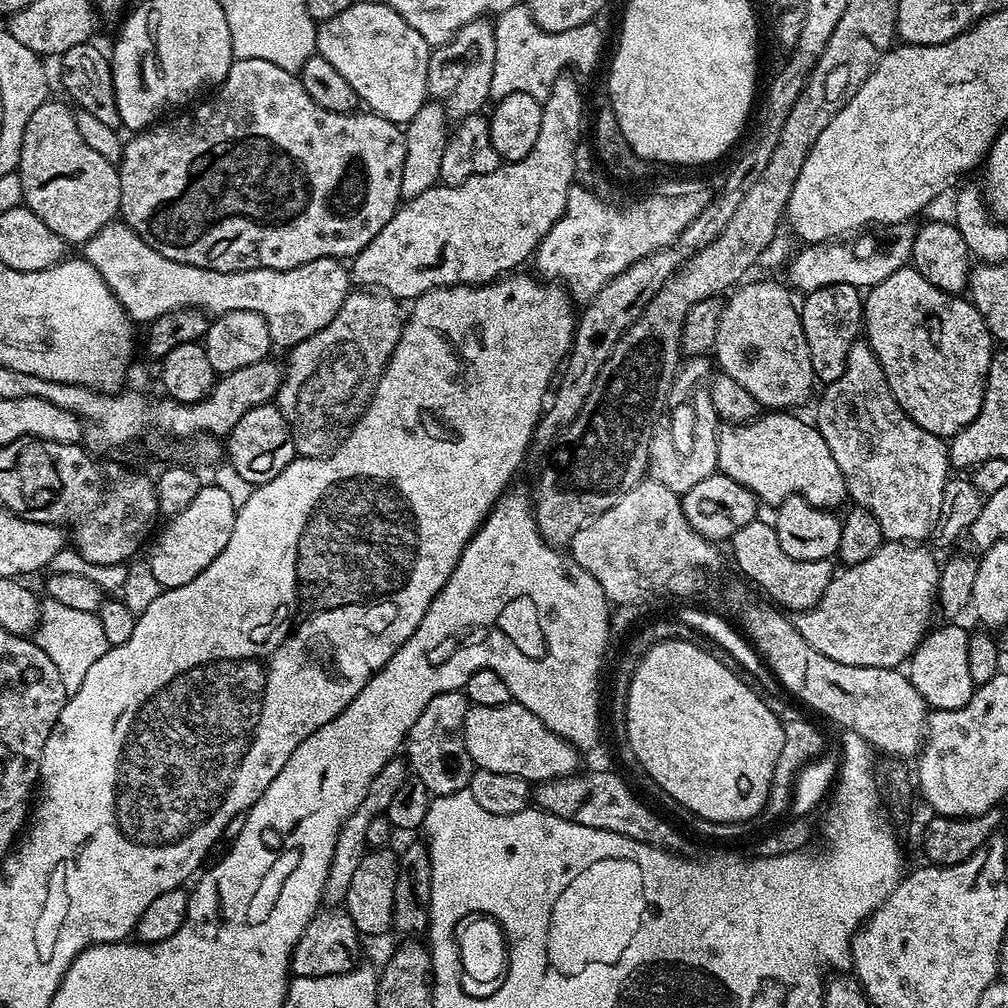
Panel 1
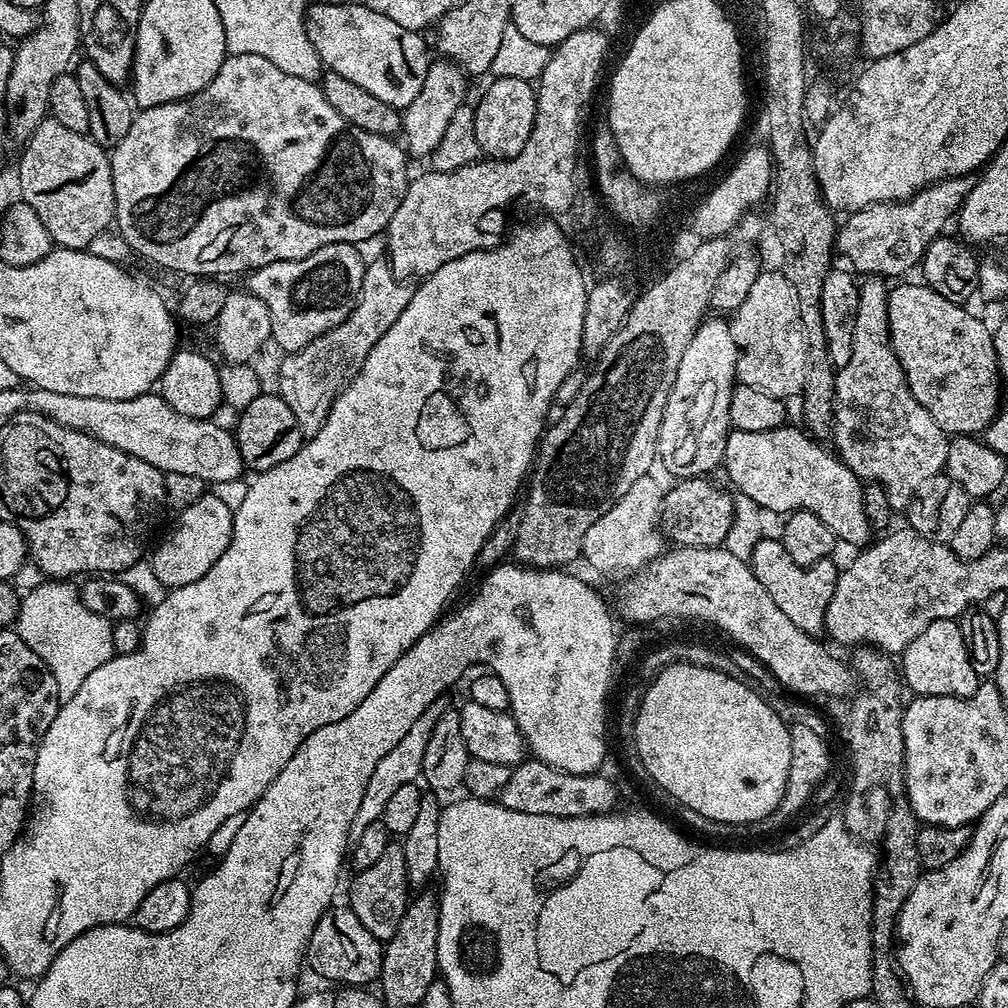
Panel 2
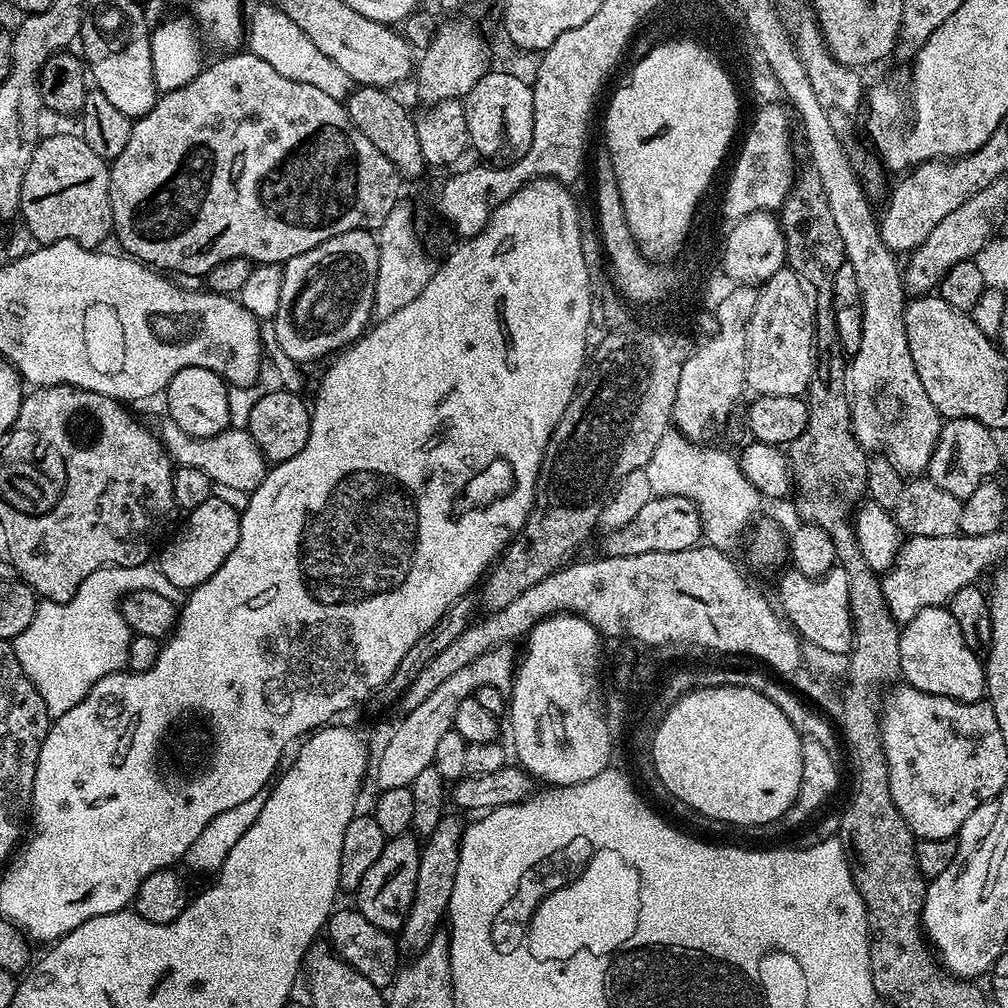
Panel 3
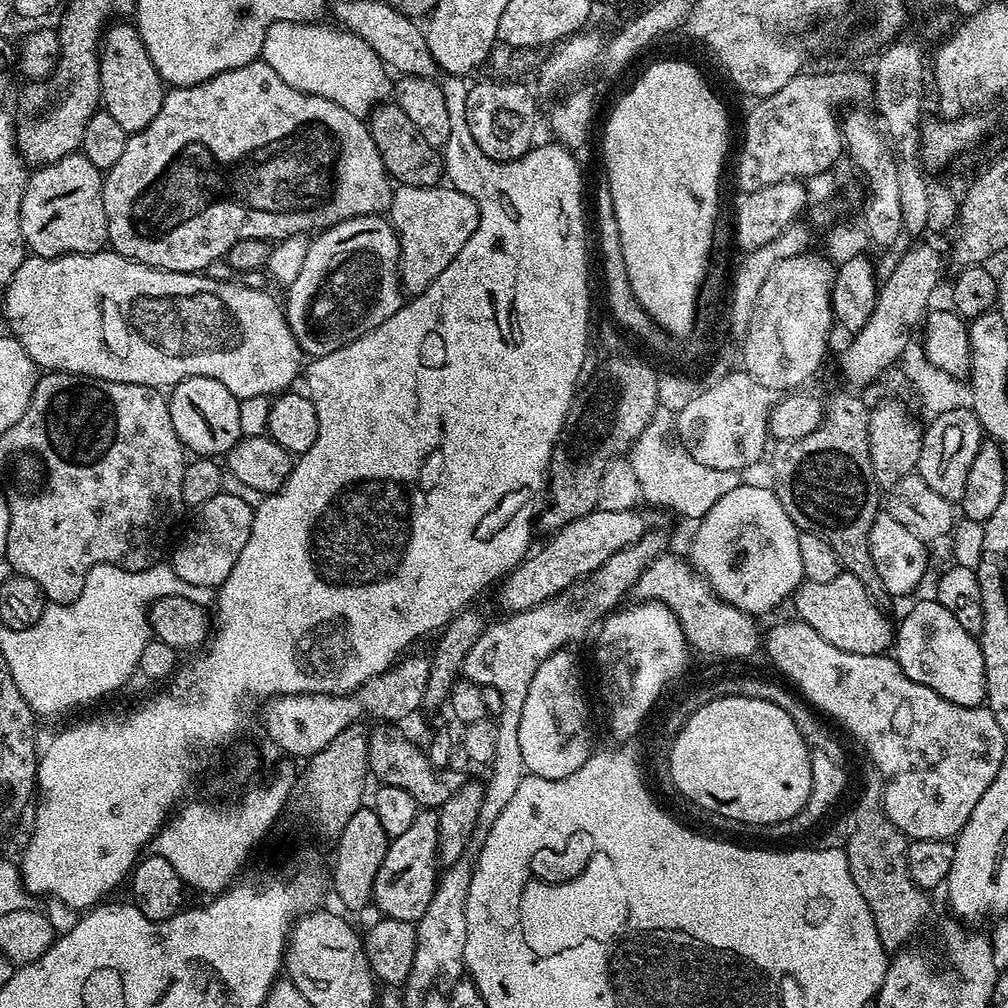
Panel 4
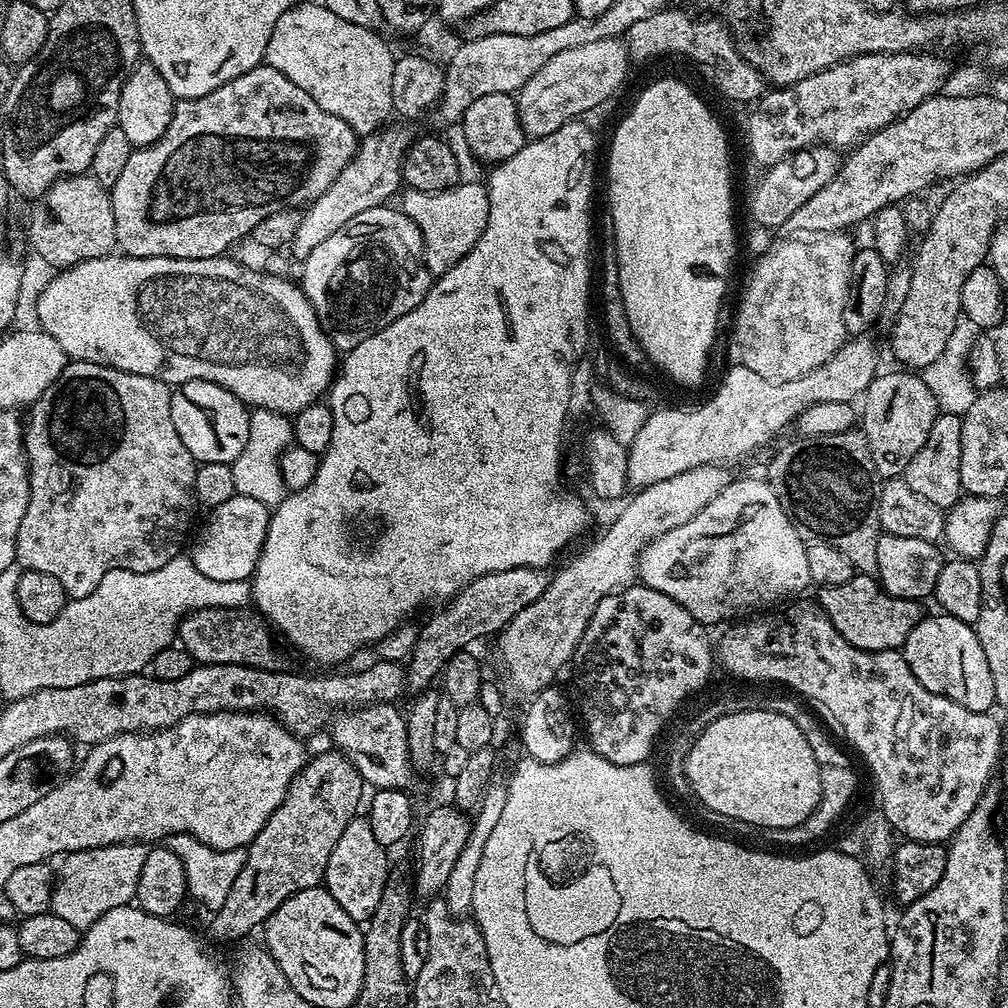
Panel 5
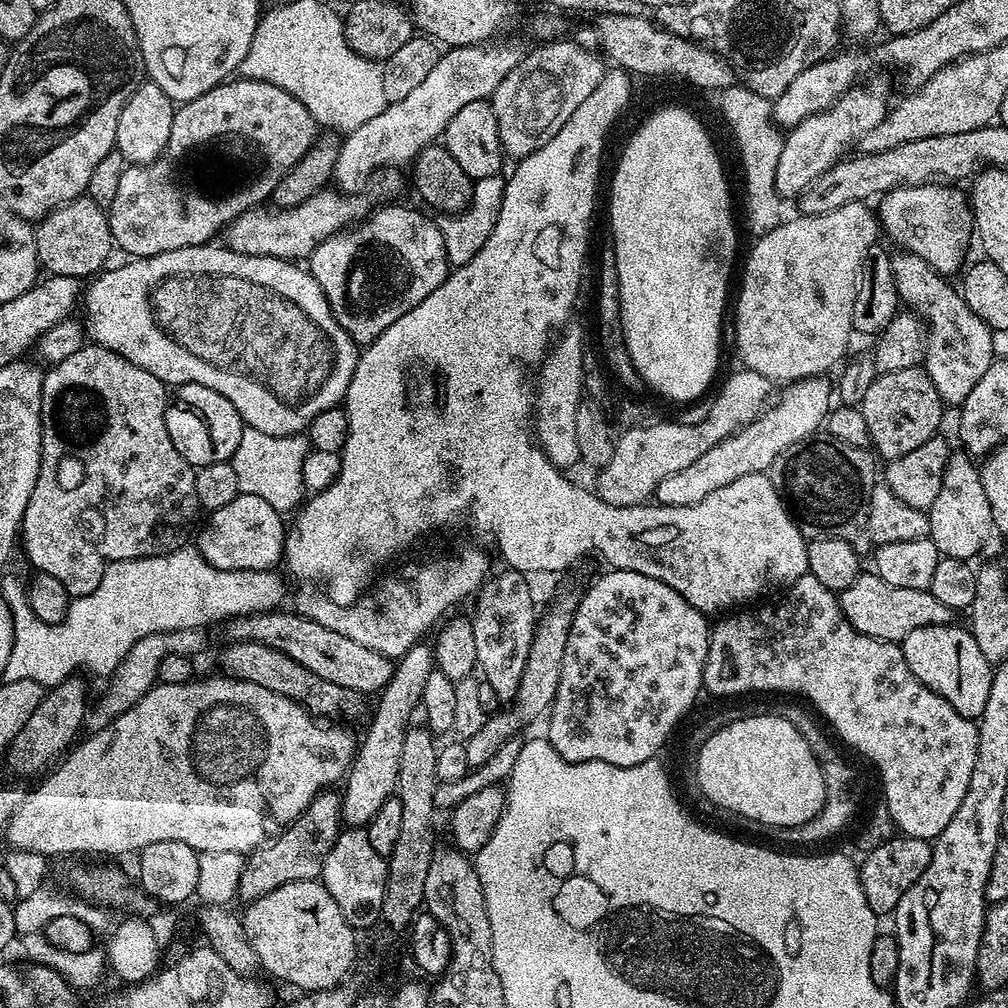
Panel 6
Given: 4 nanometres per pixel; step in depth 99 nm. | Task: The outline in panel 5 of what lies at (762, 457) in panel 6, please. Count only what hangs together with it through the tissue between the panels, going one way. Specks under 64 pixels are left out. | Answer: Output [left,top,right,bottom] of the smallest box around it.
[495,464,733,698]

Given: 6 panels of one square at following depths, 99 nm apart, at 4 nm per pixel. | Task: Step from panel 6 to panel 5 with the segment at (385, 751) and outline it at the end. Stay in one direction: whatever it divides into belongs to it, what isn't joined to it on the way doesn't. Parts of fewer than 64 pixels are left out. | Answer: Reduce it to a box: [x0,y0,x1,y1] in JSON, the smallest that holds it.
[406,568,549,694]

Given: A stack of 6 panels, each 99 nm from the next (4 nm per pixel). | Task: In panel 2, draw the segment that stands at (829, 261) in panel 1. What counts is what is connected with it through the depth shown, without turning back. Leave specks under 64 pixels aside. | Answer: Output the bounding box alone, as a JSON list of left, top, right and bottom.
[835,176,973,278]

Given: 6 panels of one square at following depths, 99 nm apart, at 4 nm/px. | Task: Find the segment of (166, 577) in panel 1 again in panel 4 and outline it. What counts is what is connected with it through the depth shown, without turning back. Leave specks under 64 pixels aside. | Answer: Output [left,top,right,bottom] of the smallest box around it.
[170,491,253,589]

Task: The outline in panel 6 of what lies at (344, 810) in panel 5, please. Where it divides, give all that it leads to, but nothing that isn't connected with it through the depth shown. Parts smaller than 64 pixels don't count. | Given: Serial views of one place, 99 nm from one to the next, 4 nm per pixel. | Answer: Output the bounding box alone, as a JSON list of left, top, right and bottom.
[237,790,342,904]

